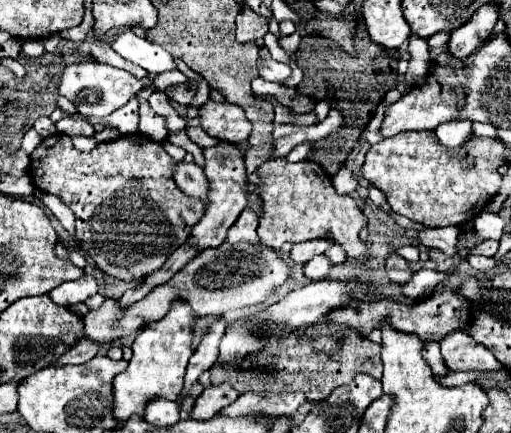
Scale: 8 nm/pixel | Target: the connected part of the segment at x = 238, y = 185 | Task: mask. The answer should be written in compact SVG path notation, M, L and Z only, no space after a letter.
M219 143L215 147L203 149L205 155L205 177L209 181L209 205L205 209L205 217L195 225L191 231L191 241L199 247L199 251L207 247L217 247L225 241L227 229L235 223L241 211L247 207L251 189L247 181L247 167L245 167L245 153L233 143Z

